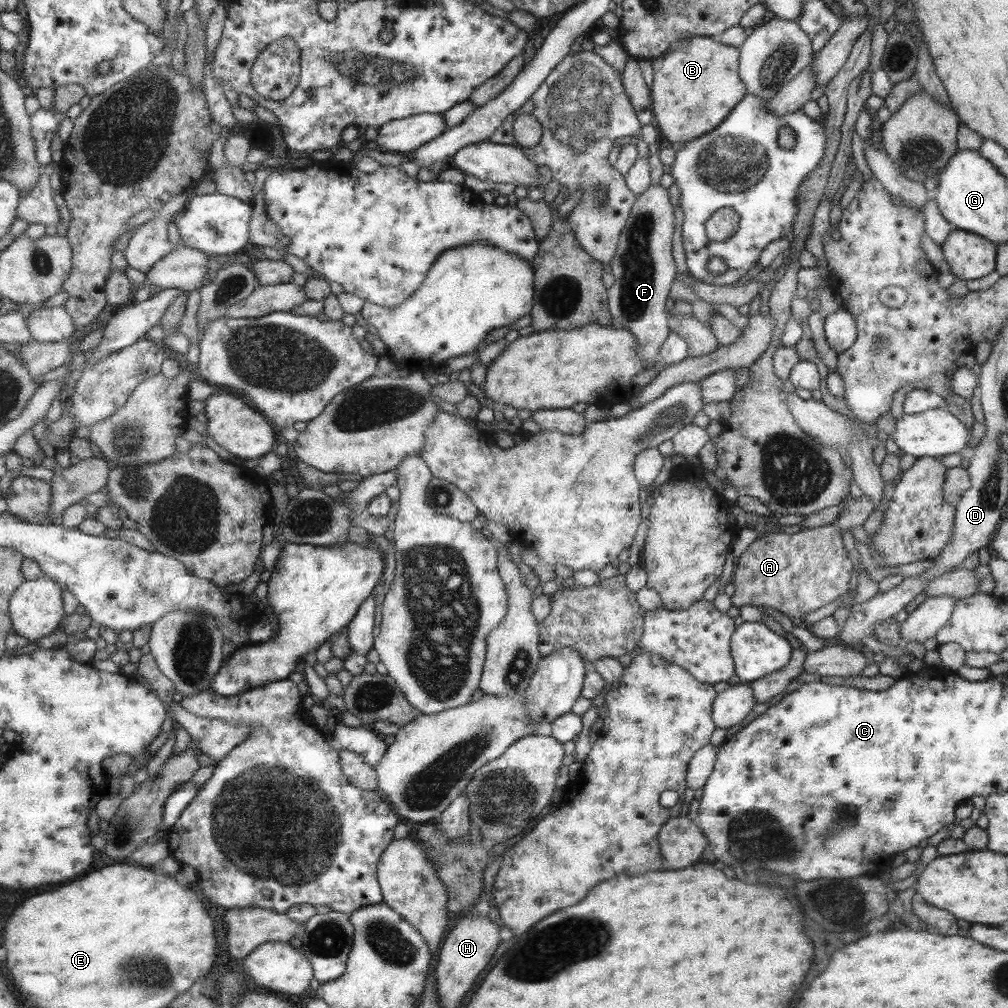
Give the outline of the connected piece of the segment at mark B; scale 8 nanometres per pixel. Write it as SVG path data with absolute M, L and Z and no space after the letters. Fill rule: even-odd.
M693 36L690 38L685 38L677 40L674 43L670 44L669 50L665 51L658 59L651 60L651 68L653 69L652 73L652 84L650 89L650 101L651 101L651 110L659 132L665 136L665 140L668 140L670 143L686 143L699 138L700 136L706 135L707 132L713 131L713 128L717 128L721 124L721 120L734 110L733 106L737 106L741 102L742 98L746 94L745 84L742 83L741 77L737 76L737 48L732 47L731 45L725 45L721 41L715 40L715 38L707 36Z

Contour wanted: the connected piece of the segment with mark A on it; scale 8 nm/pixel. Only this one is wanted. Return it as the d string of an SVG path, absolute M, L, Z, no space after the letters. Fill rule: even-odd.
M832 524L807 528L792 534L769 532L755 539L747 546L747 550L735 555L735 567L731 579L735 590L730 596L730 603L735 608L740 606L774 608L789 619L800 619L808 612L813 612L844 594L845 590L848 590L847 582L851 570L853 562L847 558L841 546L841 534Z

